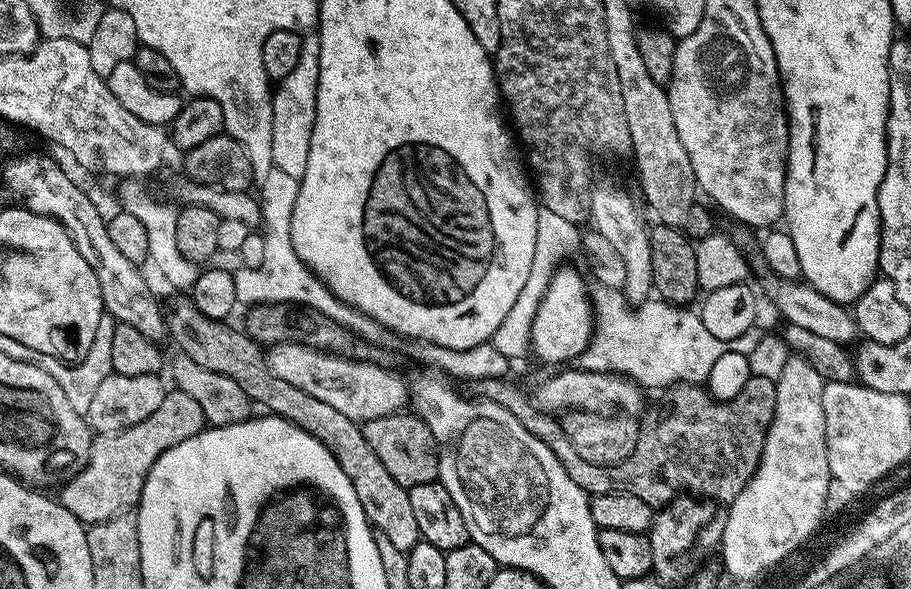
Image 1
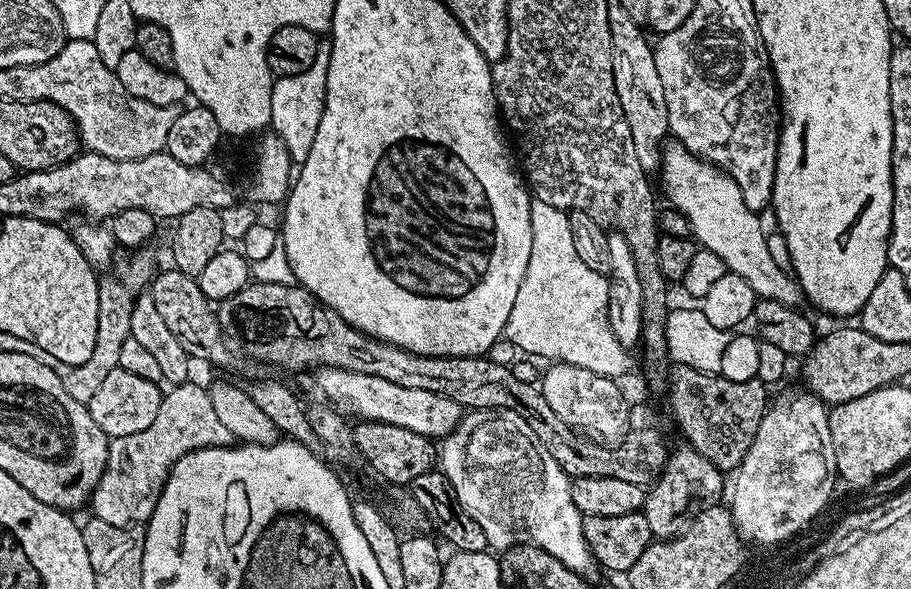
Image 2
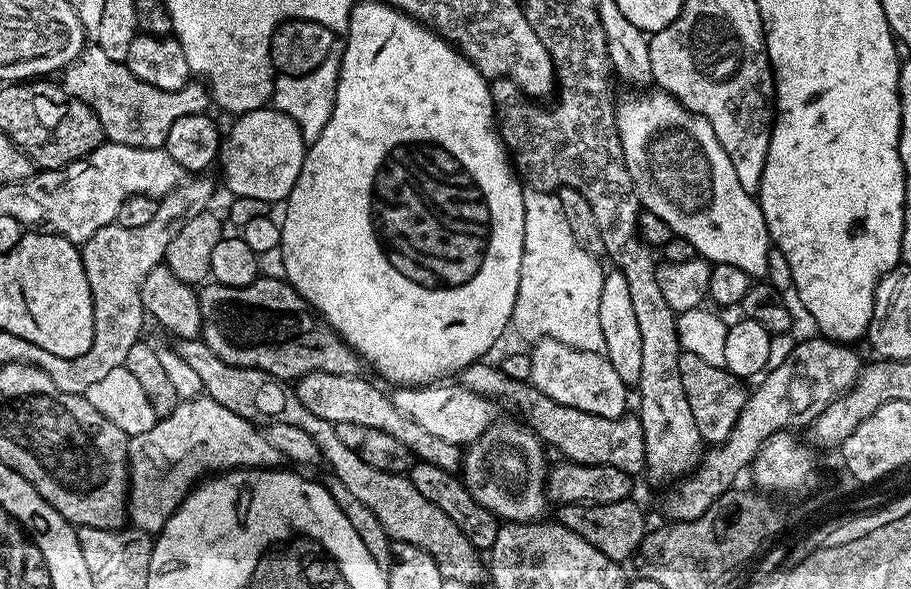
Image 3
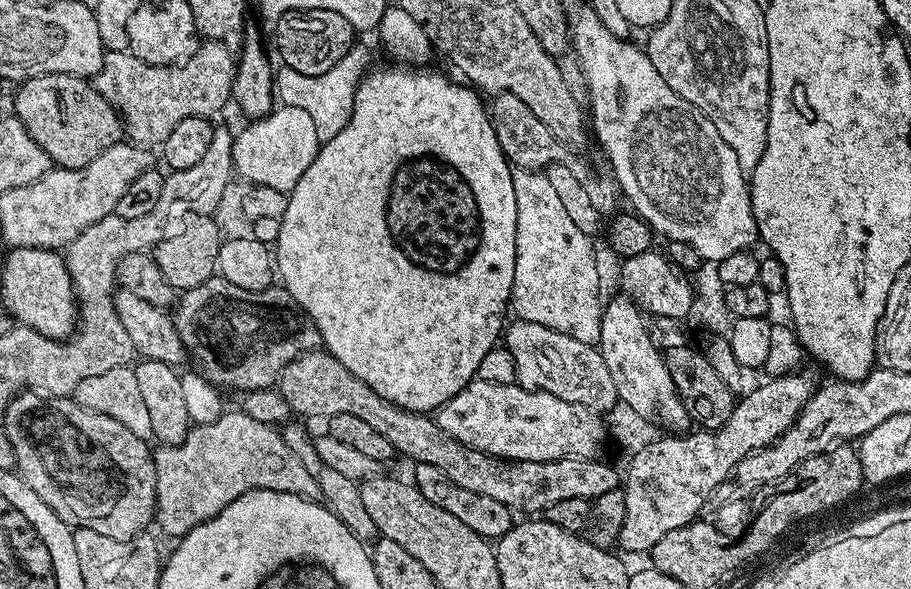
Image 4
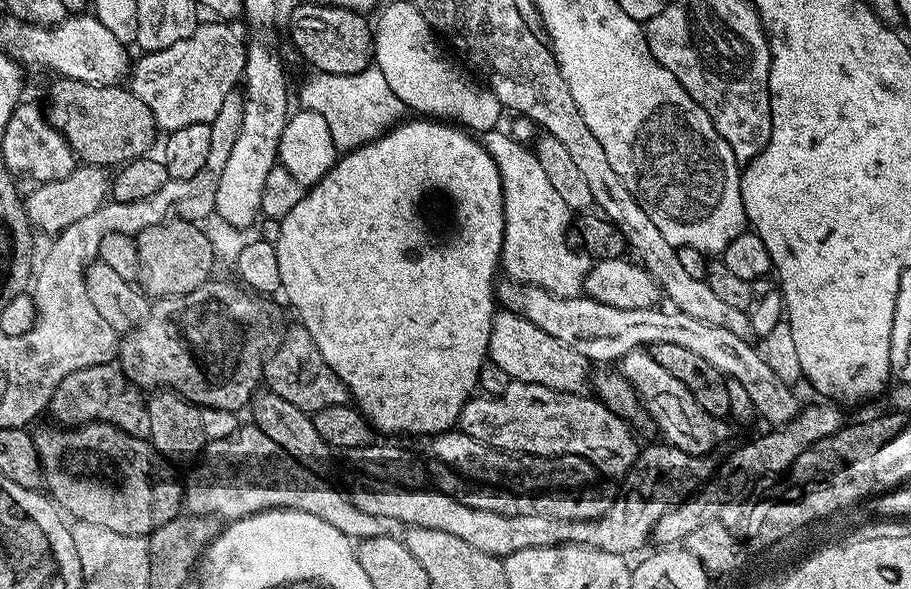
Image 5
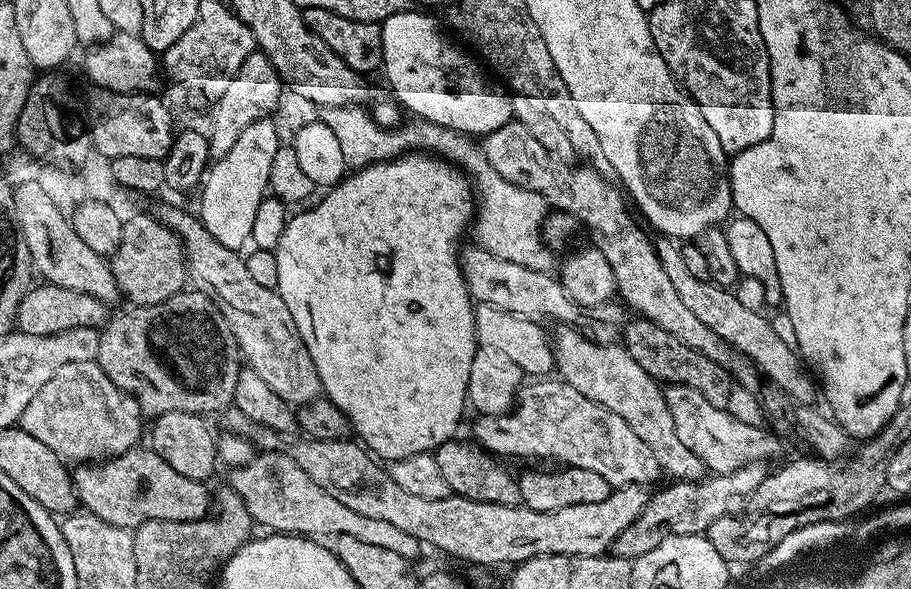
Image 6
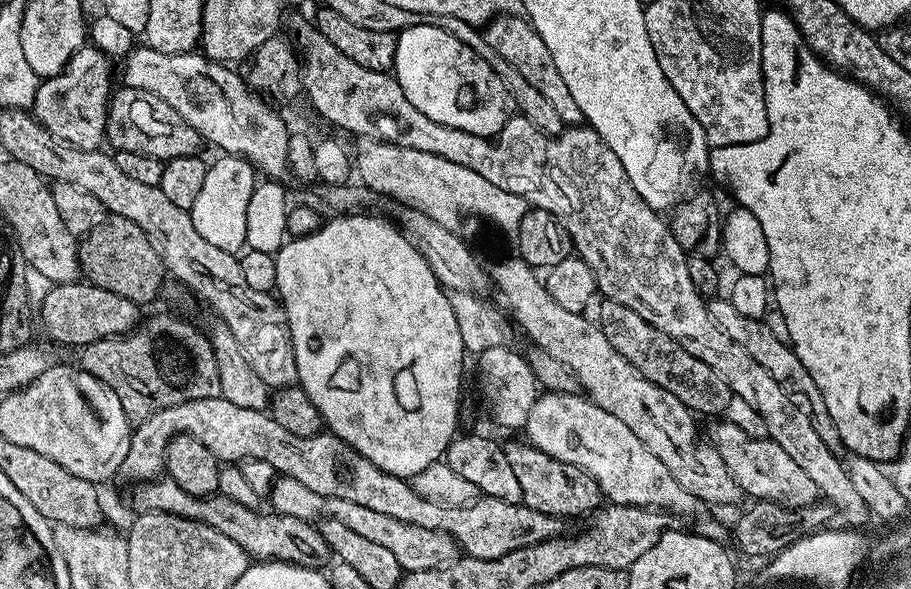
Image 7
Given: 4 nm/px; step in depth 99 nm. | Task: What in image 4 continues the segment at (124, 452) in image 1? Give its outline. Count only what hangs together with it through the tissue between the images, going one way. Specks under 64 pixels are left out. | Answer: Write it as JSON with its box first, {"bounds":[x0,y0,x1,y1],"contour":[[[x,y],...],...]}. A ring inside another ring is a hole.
{"bounds":[152,410,320,538],"contour":[[[243,410],[225,411],[223,416],[209,424],[192,426],[185,440],[178,445],[160,446],[152,457],[156,471],[156,514],[155,527],[160,527],[171,538],[185,536],[194,526],[214,518],[234,498],[250,490],[278,490],[286,494],[298,494],[304,500],[320,500],[318,482],[310,478],[310,470],[298,462],[294,450],[286,446],[283,435],[273,425],[254,422]]]}

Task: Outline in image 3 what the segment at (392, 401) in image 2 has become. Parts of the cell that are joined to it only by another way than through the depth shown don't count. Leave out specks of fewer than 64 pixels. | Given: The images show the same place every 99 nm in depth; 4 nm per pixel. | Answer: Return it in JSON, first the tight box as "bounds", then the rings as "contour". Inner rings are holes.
{"bounds":[391,382,498,446],"contour":[[[437,382],[427,386],[400,386],[391,393],[391,398],[394,406],[402,410],[402,414],[406,414],[408,418],[414,418],[414,422],[418,422],[418,426],[425,428],[428,433],[443,438],[445,442],[461,446],[472,444],[497,419],[498,408],[493,401],[466,390],[459,382]]]}

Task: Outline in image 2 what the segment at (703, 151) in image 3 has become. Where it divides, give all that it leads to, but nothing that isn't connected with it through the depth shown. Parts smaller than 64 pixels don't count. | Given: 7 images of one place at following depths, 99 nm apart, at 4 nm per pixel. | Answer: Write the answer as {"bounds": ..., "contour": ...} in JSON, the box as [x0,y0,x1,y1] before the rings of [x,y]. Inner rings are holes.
{"bounds":[659,138,802,308],"contour":[[[675,138],[663,145],[659,176],[660,184],[668,195],[667,203],[676,211],[686,214],[686,222],[690,222],[697,245],[714,250],[714,254],[722,258],[725,269],[738,274],[738,278],[746,278],[750,290],[754,290],[759,299],[782,302],[791,308],[801,303],[802,293],[795,275],[774,262],[767,245],[768,232],[760,225],[761,217],[746,206],[746,198],[742,198],[742,190],[734,178],[727,176],[709,160],[701,160],[686,150],[686,146]]]}

